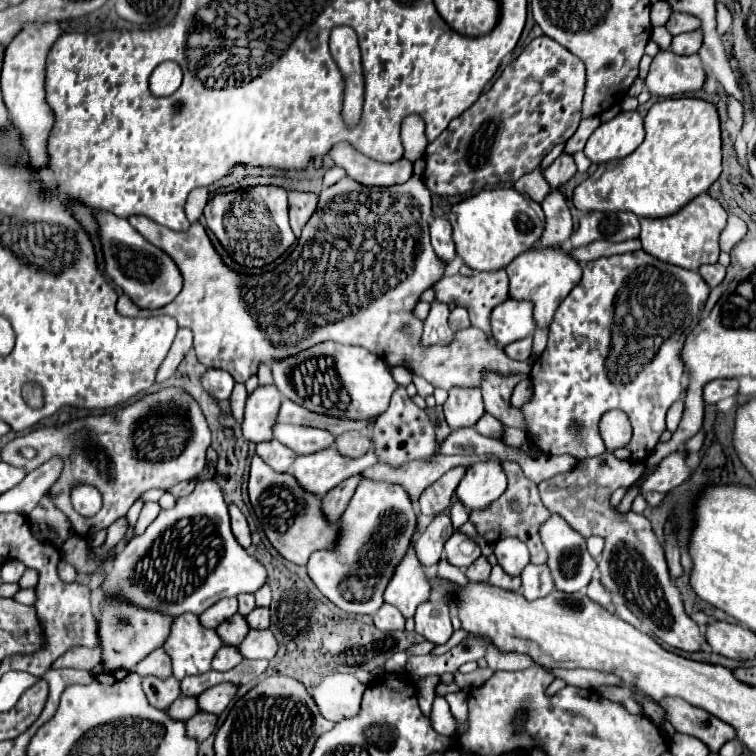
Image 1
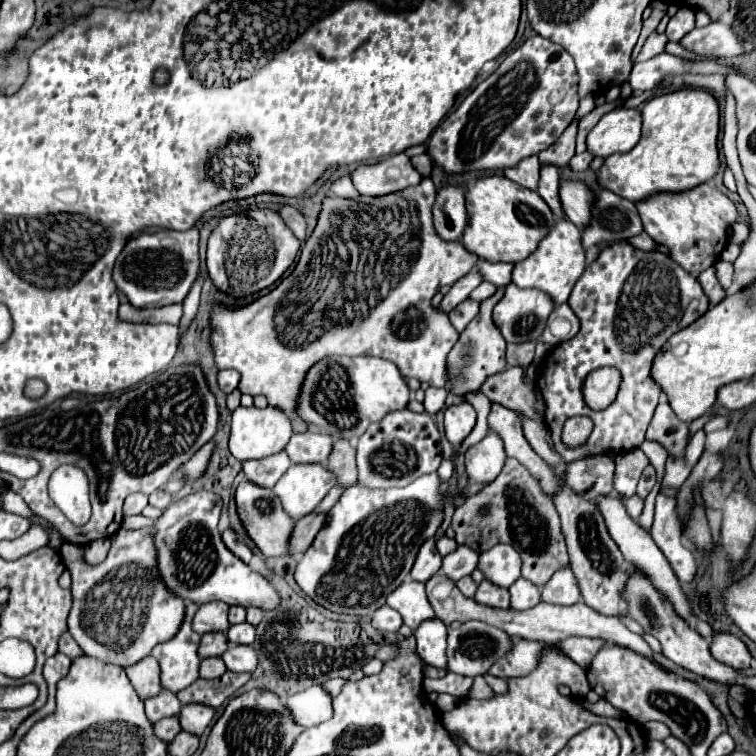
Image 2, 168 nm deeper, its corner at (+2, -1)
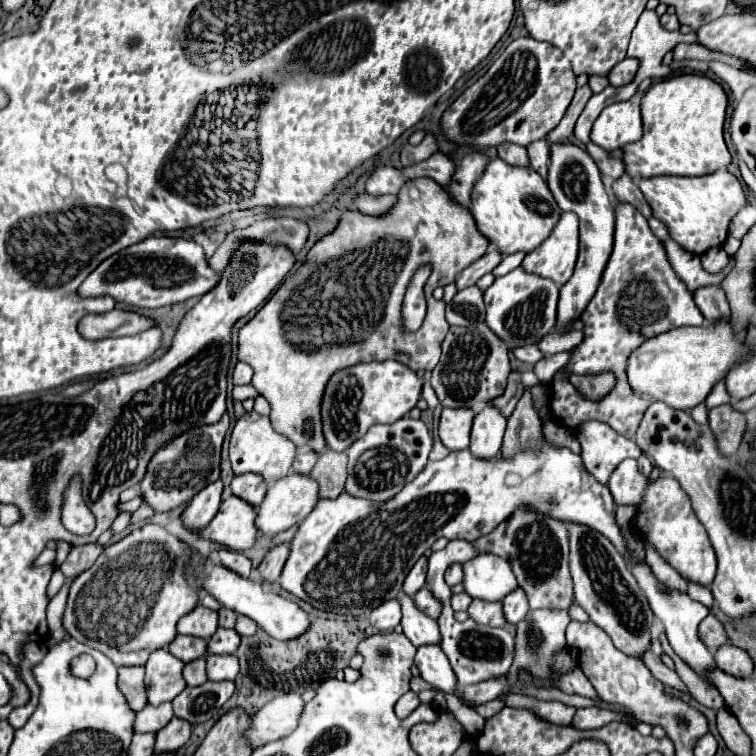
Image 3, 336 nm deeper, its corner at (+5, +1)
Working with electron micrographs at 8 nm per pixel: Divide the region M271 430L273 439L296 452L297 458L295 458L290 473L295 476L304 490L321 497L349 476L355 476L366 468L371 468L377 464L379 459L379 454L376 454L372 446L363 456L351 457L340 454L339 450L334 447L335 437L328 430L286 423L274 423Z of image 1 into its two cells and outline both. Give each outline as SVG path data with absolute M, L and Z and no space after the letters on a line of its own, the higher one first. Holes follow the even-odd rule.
M274 423L273 439L300 454L313 454L328 447L334 447L335 437L328 430L299 424Z
M328 447L313 454L300 454L295 458L290 473L304 490L323 497L349 476L362 473L377 464L379 454L370 447L363 456L340 454L335 447Z

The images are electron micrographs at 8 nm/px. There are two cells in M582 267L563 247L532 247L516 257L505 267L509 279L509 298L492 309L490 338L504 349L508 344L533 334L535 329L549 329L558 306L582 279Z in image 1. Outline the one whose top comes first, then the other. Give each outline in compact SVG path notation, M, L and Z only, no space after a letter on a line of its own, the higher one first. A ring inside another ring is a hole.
M532 247L505 267L509 279L509 297L517 301L526 301L533 307L535 329L549 329L558 306L582 279L582 267L583 265L572 259L566 248Z
M510 297L492 309L491 339L500 348L522 340L535 331L533 307L526 301L513 300Z

